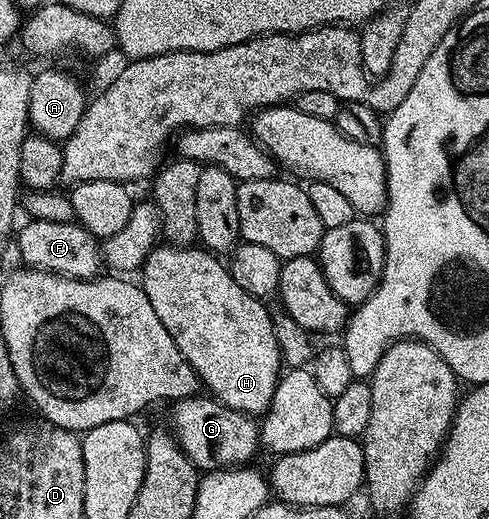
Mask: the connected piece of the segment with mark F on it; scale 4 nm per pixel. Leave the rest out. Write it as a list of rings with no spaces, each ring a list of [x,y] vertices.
[[[27,220],[27,225],[16,233],[21,264],[31,269],[43,269],[45,273],[59,273],[62,277],[75,277],[89,281],[99,276],[102,264],[102,250],[99,238],[94,237],[82,225],[70,222],[48,222]]]

